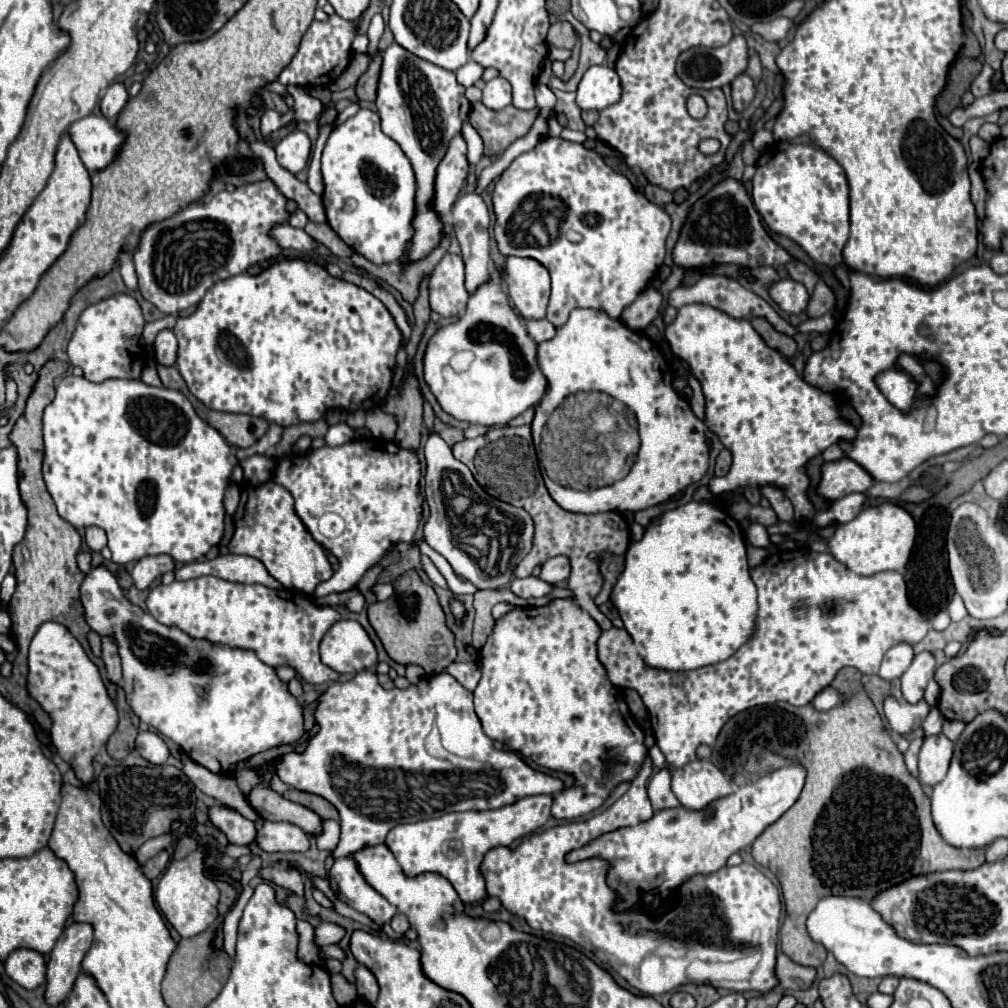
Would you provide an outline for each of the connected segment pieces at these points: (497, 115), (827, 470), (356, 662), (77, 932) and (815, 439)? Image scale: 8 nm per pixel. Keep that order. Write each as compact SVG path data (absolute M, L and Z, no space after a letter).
M482 102L470 108L470 122L484 140L486 156L500 156L514 140L522 138L534 124L538 110L518 110L512 104L502 110L490 110Z
M852 458L840 462L826 462L822 466L822 480L818 494L828 500L838 500L852 492L866 492L874 484L874 478Z
M340 620L328 630L320 644L320 656L338 674L356 674L376 664L376 648L354 620Z
M72 922L66 926L64 934L58 938L54 950L48 956L48 986L46 986L46 1002L48 1004L60 1004L68 996L68 990L72 990L82 960L92 944L92 924L84 922Z
M708 304L682 306L676 320L666 328L666 338L674 356L688 362L692 374L700 380L706 398L704 422L732 452L734 458L726 476L714 476L708 482L710 492L718 496L724 492L742 492L746 486L772 486L782 490L794 504L798 522L810 522L814 508L808 498L810 478L806 476L806 462L810 462L814 456L820 456L832 444L852 442L856 438L856 428L848 426L848 422L840 416L834 396L804 382L794 366L778 350L764 342L764 338L752 328L750 320L732 318Z

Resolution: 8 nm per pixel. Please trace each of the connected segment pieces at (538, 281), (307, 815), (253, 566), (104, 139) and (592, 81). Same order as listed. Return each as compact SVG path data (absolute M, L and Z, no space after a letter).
M508 256L506 264L508 294L524 320L546 318L546 306L550 298L550 274L532 258Z
M256 786L250 792L252 808L264 818L264 820L284 820L300 826L304 832L318 836L322 834L322 818L308 810L306 806L300 806L296 802L288 802L280 794L276 794L268 786Z
M226 554L214 560L200 560L192 564L184 564L176 570L176 580L190 580L204 574L218 576L228 582L242 582L242 584L264 584L268 588L282 588L282 584L272 578L266 566L252 558L252 556L236 556Z
M90 114L74 122L68 128L68 134L76 144L84 166L92 170L92 174L110 166L126 142L126 134L102 114Z
M590 66L578 86L576 102L582 110L604 110L622 96L622 84L614 68Z

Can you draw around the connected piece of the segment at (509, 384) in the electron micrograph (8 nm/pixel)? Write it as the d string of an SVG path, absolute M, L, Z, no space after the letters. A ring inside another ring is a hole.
M494 266L490 278L470 296L464 316L440 328L430 338L424 356L424 380L444 412L456 420L482 426L506 426L524 410L536 406L546 394L548 382L540 370L536 348L538 344L510 306L502 274ZM460 350L474 354L474 360L464 372L456 372L450 366L450 358Z

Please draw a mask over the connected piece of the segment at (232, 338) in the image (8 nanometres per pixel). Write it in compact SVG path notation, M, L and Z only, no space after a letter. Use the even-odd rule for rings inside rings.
M300 258L280 260L258 276L240 274L240 276L232 276L224 282L218 282L216 286L212 286L208 290L208 294L204 296L204 300L200 302L200 306L194 314L176 322L174 334L178 338L176 366L182 374L182 378L186 380L190 392L200 402L204 402L208 408L220 410L220 412L238 412L238 414L260 416L260 418L266 418L268 422L274 422L278 426L292 426L292 424L300 424L300 422L316 422L316 420L324 418L324 414L330 408L344 408L344 410L352 412L352 410L364 410L364 408L378 406L388 396L388 390L392 386L396 352L402 346L402 332L398 330L394 316L376 296L372 296L370 292L366 292L364 288L360 288L356 284L350 284L346 280L338 280L338 278L330 276L318 264L312 264L312 262L306 262Z

